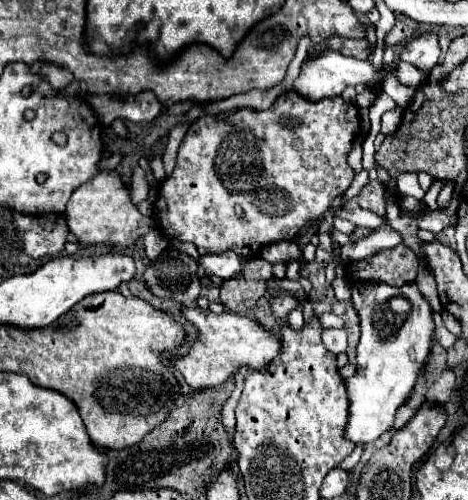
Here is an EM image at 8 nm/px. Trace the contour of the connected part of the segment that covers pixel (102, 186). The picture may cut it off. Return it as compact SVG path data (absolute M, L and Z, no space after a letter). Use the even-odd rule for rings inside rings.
M99 171L89 183L77 187L67 203L65 219L69 231L77 237L77 243L81 247L133 247L139 237L153 229L153 221L149 217L143 217L131 203L129 193L115 171Z

